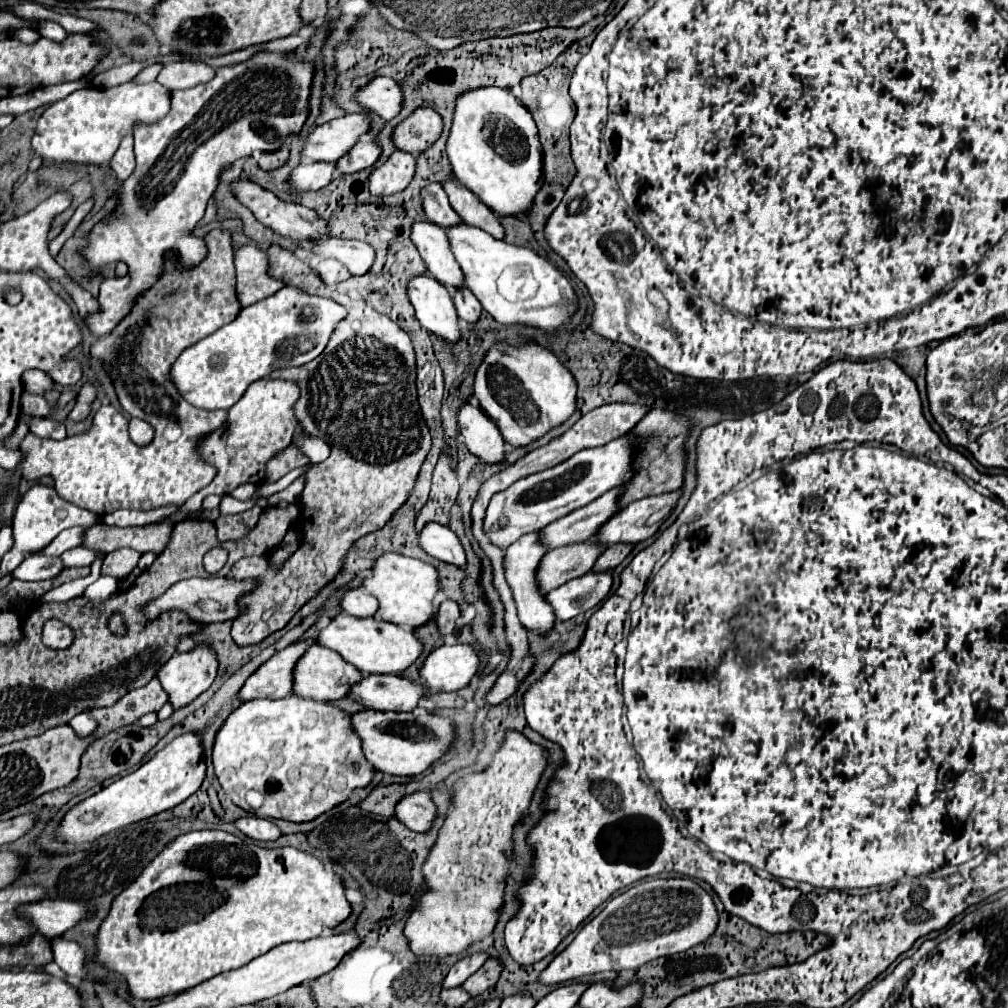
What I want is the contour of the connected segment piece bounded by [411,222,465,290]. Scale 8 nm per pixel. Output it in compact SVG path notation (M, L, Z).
M417 222L411 230L411 240L415 242L429 274L443 286L451 290L459 290L465 286L463 270L459 268L449 238L443 228L431 222Z

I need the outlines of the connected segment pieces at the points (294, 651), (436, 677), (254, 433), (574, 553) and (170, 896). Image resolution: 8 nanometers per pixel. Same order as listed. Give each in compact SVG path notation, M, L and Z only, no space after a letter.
M317 630L313 632L313 636L295 642L269 658L255 674L247 678L245 686L239 690L241 700L247 702L255 698L285 698L287 694L291 694L293 668L311 644L317 644Z
M453 644L433 650L423 668L421 684L431 692L457 692L479 670L479 652L471 644Z
M261 378L253 382L243 394L243 398L231 406L229 410L229 420L223 430L215 430L215 434L209 434L199 442L199 454L207 458L219 472L215 480L191 496L169 520L179 522L185 520L191 512L197 514L201 510L201 502L209 494L217 496L227 496L241 484L263 484L265 482L265 464L275 458L279 452L283 452L293 438L293 432L297 428L297 418L293 412L295 402L299 400L299 386L289 380L273 380L273 378Z
M591 540L587 542L577 542L577 544L567 544L551 550L539 564L537 576L541 578L541 590L547 594L549 590L555 590L563 586L565 582L579 578L587 574L597 558L603 554L603 546L595 544Z
M201 830L201 832L189 832L183 834L183 838L175 838L175 842L171 842L171 846L167 846L167 850L163 850L163 854L159 854L145 870L143 874L133 880L113 902L111 914L107 916L107 920L101 924L99 934L97 934L97 962L105 964L107 968L115 970L117 974L121 974L127 984L129 984L129 992L135 998L163 998L163 996L173 996L173 994L181 994L221 972L227 970L235 970L241 968L245 964L249 964L253 958L269 952L271 948L285 944L285 942L295 942L295 940L309 940L309 938L317 938L327 930L333 930L335 926L339 926L341 922L345 922L351 914L351 904L345 900L345 886L343 880L333 872L333 870L325 870L323 862L319 858L315 858L313 854L301 852L297 848L261 848L257 844L249 844L233 834L221 832L221 830Z

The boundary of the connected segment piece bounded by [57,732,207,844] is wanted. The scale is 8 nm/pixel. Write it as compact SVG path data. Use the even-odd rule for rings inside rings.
M187 732L171 740L163 750L159 750L149 762L139 770L119 778L111 786L93 794L91 798L77 804L61 822L57 836L65 842L89 842L113 830L125 828L133 822L151 818L159 812L175 808L191 794L195 794L205 780L205 758L203 758L203 738L195 732Z

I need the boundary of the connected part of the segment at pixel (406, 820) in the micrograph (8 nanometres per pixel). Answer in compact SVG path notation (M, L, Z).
M415 792L405 796L397 808L397 820L403 822L413 832L429 832L437 816L437 806L431 800L429 792Z

